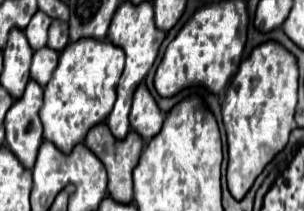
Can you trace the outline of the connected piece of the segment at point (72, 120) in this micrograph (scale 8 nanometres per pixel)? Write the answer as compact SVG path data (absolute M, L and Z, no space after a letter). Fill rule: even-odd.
M82 38L70 42L58 60L58 68L52 80L44 88L44 104L40 108L40 120L44 124L44 140L52 142L64 154L84 142L88 130L108 118L116 102L116 84L124 70L124 50L108 40Z

